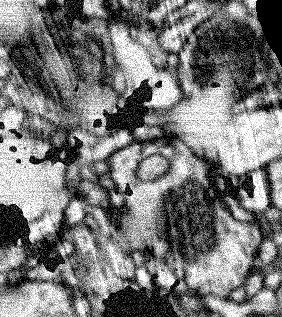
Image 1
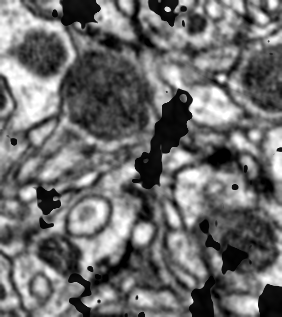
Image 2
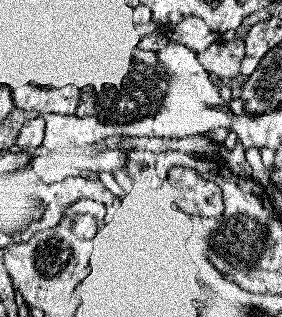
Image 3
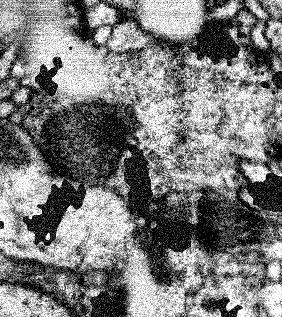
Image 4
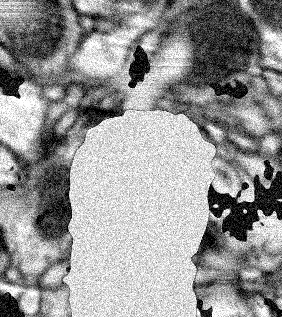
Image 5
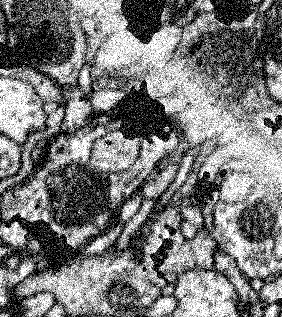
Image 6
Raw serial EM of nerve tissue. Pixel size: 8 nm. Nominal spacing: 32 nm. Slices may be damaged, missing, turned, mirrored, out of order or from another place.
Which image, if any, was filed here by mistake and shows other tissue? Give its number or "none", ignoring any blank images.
4

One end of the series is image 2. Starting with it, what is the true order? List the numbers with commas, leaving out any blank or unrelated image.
2, 5, 1, 6, 3

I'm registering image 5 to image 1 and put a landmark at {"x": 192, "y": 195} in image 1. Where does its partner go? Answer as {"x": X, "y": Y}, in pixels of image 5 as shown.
{"x": 59, "y": 178}

